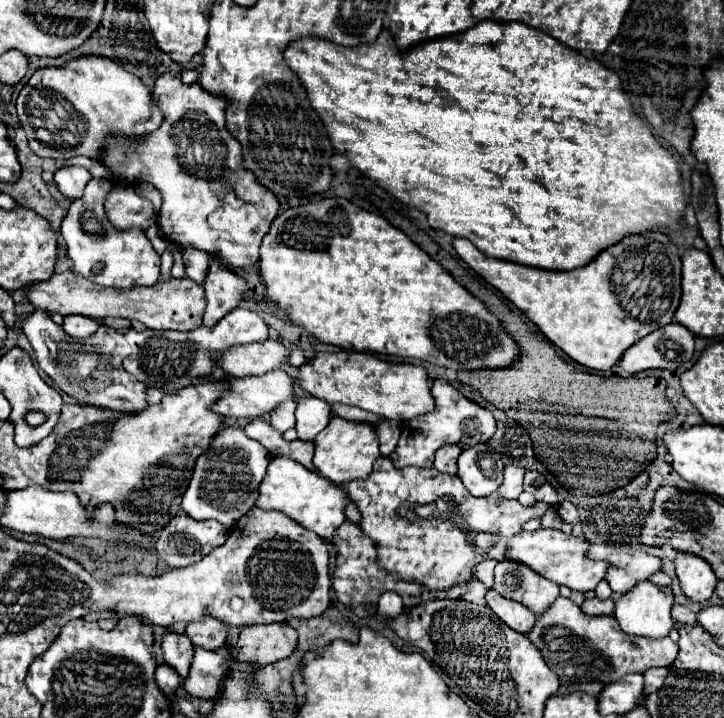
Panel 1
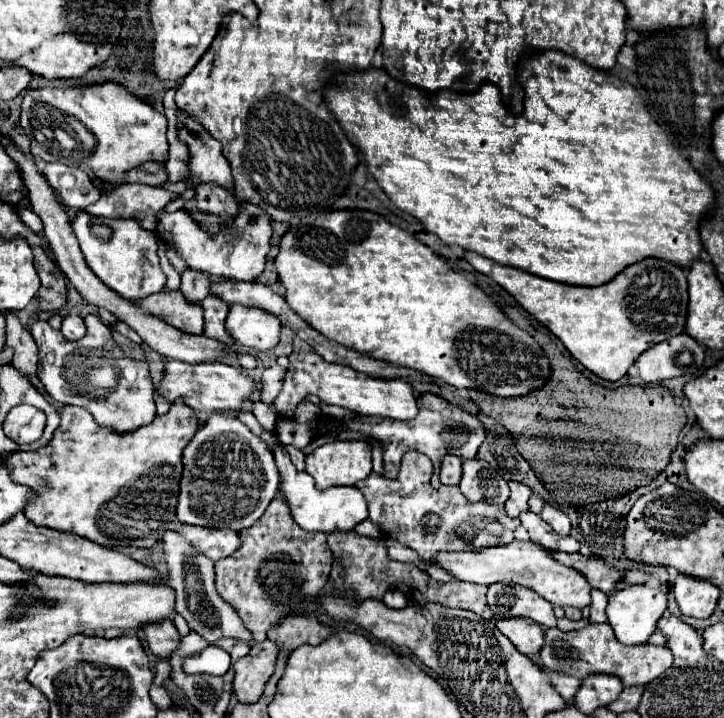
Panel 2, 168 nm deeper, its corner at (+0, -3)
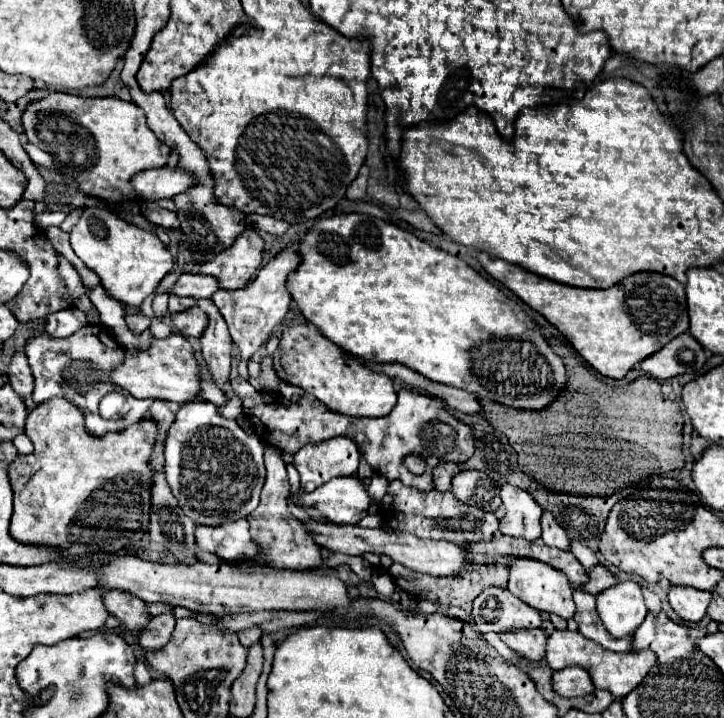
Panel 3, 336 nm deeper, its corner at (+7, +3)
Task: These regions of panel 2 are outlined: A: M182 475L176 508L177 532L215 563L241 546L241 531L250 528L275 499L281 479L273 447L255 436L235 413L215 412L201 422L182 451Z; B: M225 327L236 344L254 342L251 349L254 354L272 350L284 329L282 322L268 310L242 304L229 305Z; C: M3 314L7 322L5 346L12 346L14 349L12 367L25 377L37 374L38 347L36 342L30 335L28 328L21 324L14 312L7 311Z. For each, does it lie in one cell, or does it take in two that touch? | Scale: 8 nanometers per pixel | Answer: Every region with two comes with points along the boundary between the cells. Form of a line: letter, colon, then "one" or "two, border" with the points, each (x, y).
A: two, border (178, 524), (182, 522), (205, 527), (227, 527), (239, 534)
B: one
C: one

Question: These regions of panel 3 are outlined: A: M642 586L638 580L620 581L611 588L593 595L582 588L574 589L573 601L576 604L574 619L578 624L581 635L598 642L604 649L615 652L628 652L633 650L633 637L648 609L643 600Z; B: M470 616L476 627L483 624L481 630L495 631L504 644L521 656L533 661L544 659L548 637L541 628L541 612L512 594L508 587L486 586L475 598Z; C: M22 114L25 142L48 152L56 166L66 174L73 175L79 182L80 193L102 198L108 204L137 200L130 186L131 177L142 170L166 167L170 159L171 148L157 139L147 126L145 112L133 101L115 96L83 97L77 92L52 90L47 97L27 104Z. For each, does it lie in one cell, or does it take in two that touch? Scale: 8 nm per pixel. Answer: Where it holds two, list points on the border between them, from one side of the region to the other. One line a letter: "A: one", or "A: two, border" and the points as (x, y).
A: two, border (596, 595), (595, 608), (602, 625), (615, 637), (622, 638), (626, 635), (631, 635)
B: two, border (540, 627), (507, 629), (498, 633)
C: one

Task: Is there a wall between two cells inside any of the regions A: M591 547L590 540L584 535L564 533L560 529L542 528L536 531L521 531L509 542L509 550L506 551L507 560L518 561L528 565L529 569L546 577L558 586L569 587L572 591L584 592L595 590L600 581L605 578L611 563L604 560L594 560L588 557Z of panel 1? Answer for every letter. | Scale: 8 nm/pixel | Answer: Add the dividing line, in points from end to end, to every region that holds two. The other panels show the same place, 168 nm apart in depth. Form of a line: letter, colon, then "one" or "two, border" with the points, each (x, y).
A: one

